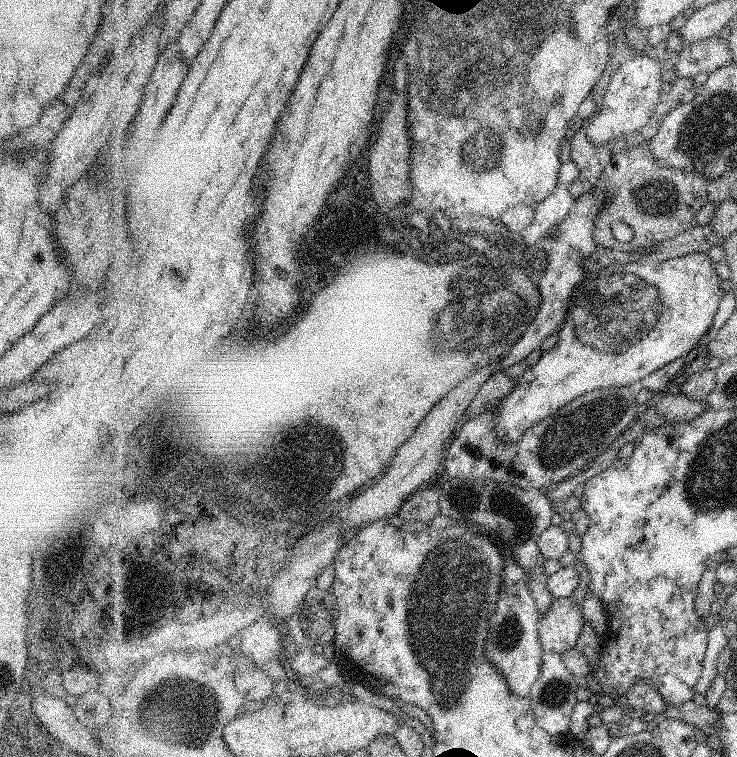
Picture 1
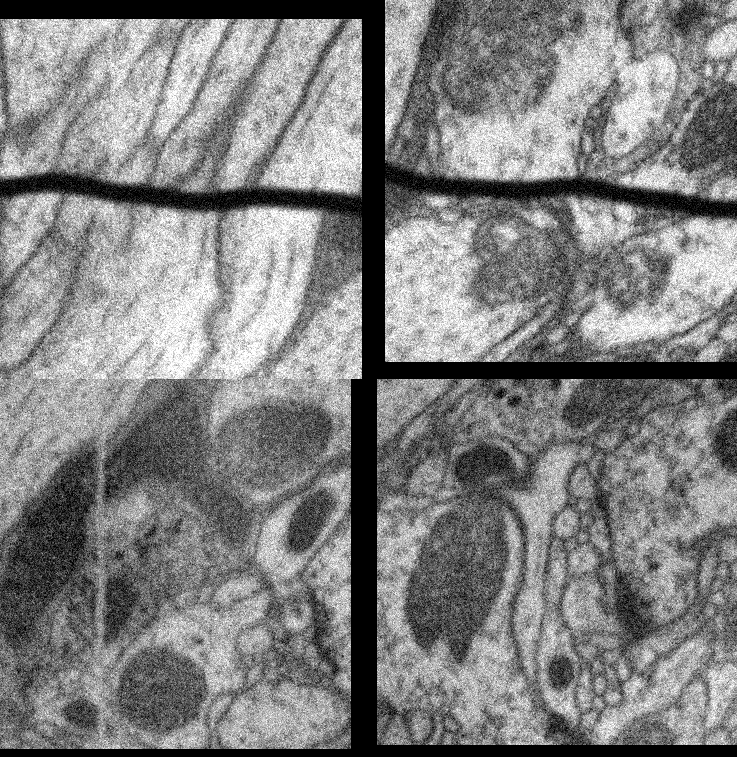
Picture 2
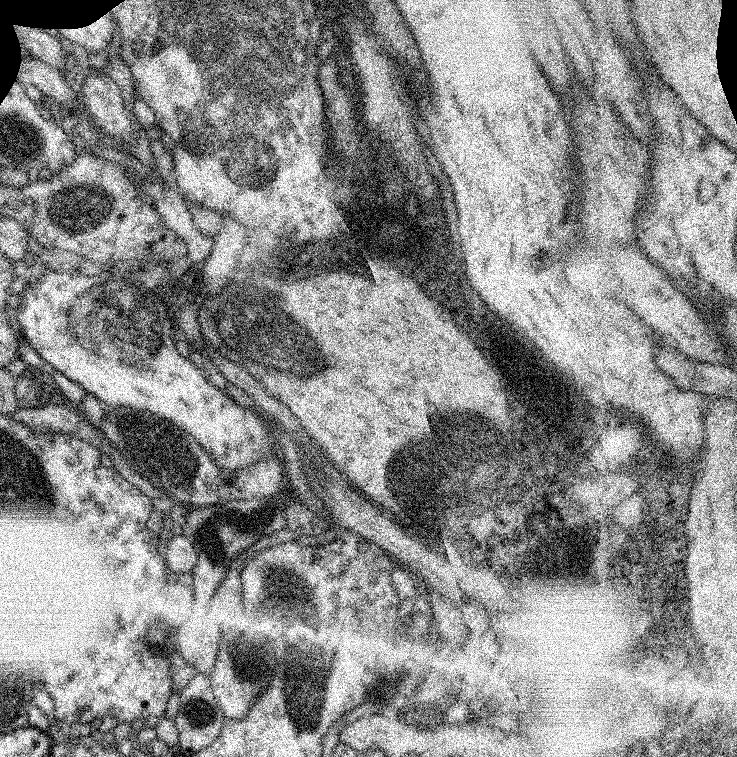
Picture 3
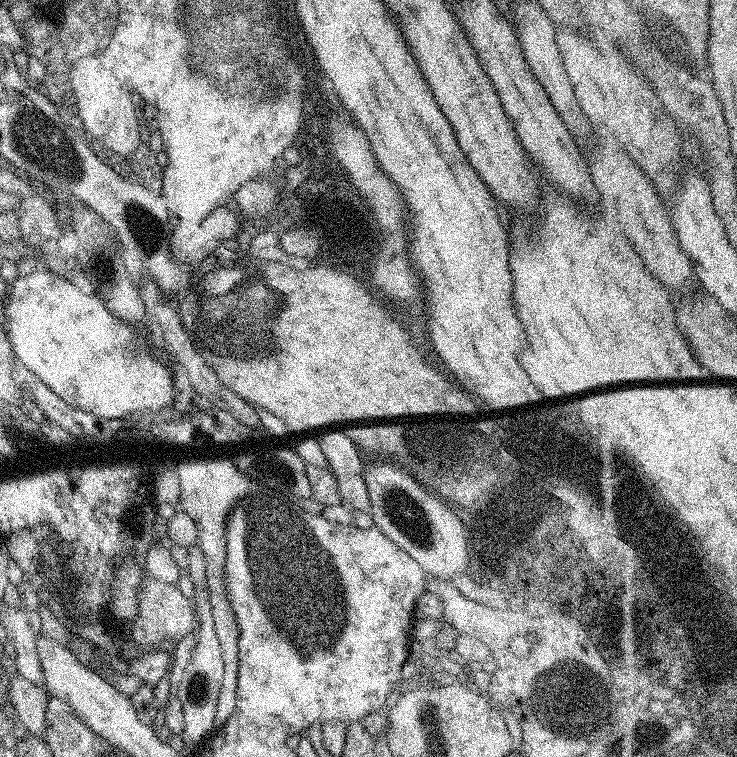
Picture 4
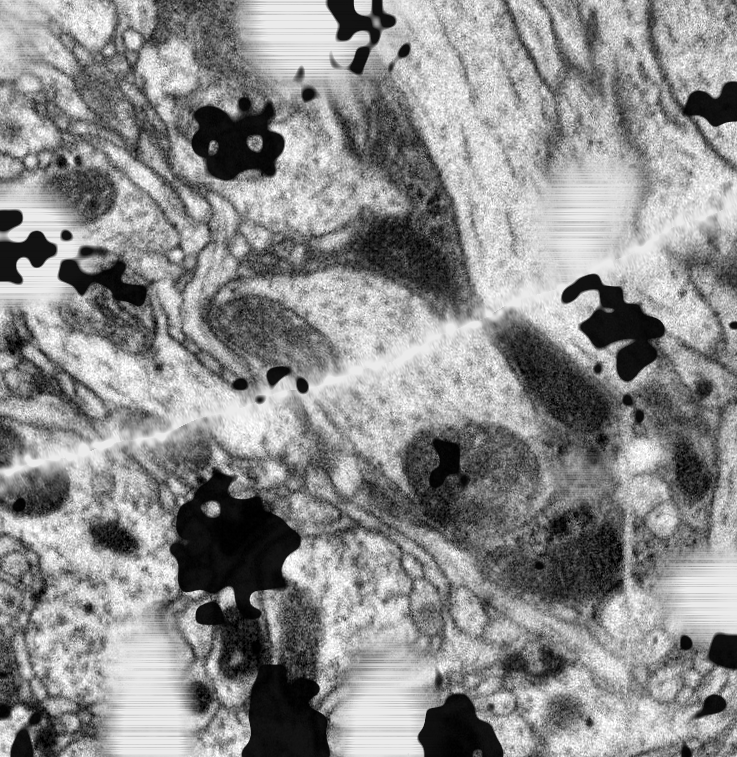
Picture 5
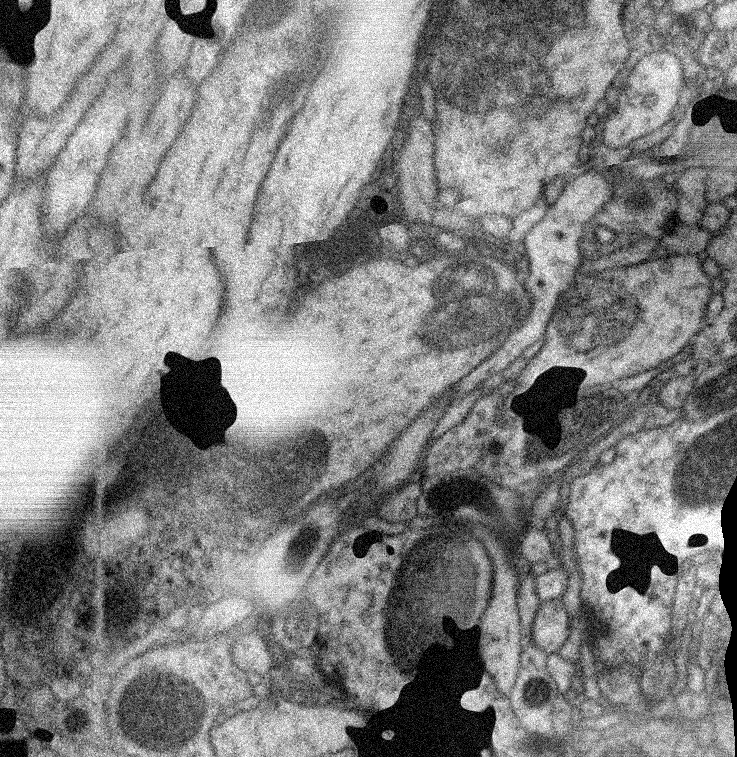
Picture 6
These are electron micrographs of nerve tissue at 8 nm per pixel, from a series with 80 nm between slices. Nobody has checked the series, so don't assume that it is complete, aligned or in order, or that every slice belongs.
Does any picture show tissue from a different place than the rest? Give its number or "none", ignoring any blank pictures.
none

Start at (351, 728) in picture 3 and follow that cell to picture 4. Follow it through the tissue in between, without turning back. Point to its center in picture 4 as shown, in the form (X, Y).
(439, 725)

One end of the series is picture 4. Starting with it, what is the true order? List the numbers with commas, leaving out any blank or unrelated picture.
4, 2, 6, 1, 3, 5

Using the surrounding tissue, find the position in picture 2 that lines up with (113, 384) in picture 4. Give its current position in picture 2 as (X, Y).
(654, 309)

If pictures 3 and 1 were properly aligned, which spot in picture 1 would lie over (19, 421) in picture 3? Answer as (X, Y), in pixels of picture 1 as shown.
(713, 409)

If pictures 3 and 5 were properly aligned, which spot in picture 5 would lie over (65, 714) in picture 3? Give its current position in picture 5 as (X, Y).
(59, 695)

